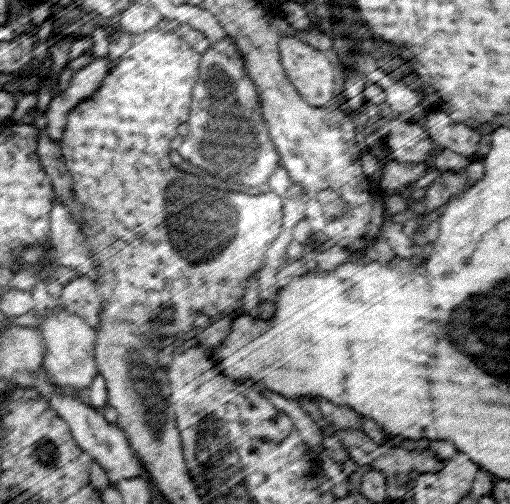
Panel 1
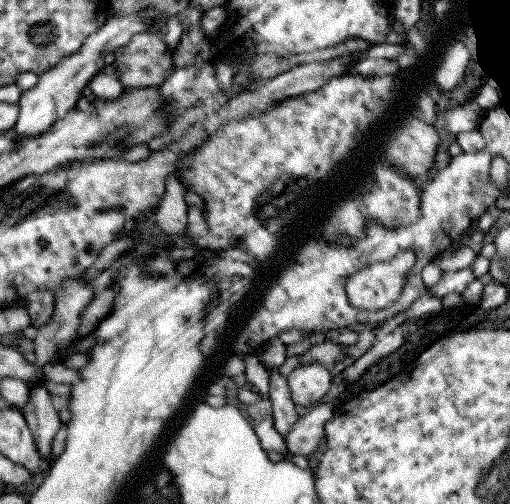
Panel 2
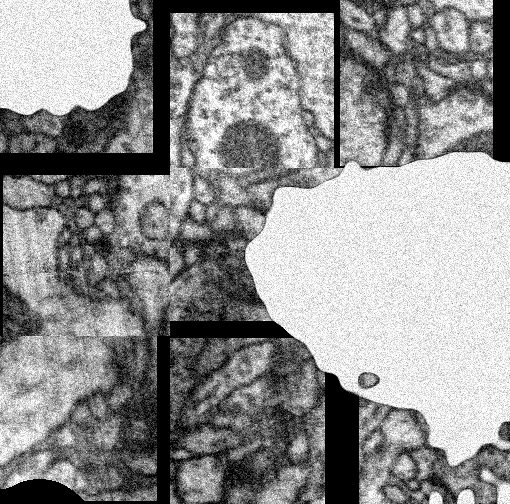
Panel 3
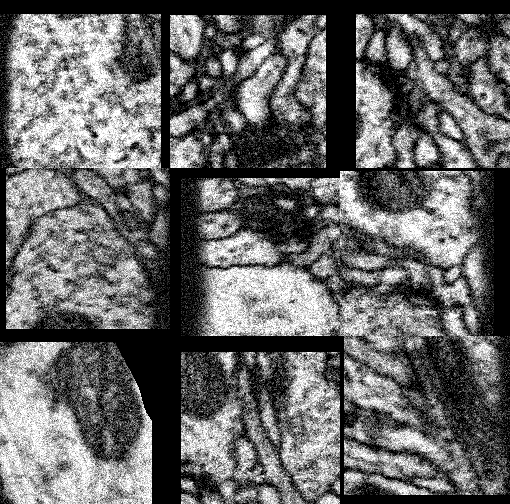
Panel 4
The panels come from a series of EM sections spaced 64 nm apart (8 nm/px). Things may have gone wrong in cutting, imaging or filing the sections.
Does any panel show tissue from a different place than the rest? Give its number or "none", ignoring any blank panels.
none

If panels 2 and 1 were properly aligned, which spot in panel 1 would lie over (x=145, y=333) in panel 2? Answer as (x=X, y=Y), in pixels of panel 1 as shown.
(x=337, y=354)

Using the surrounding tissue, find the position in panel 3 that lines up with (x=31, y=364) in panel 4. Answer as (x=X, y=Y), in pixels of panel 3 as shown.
(x=41, y=310)

